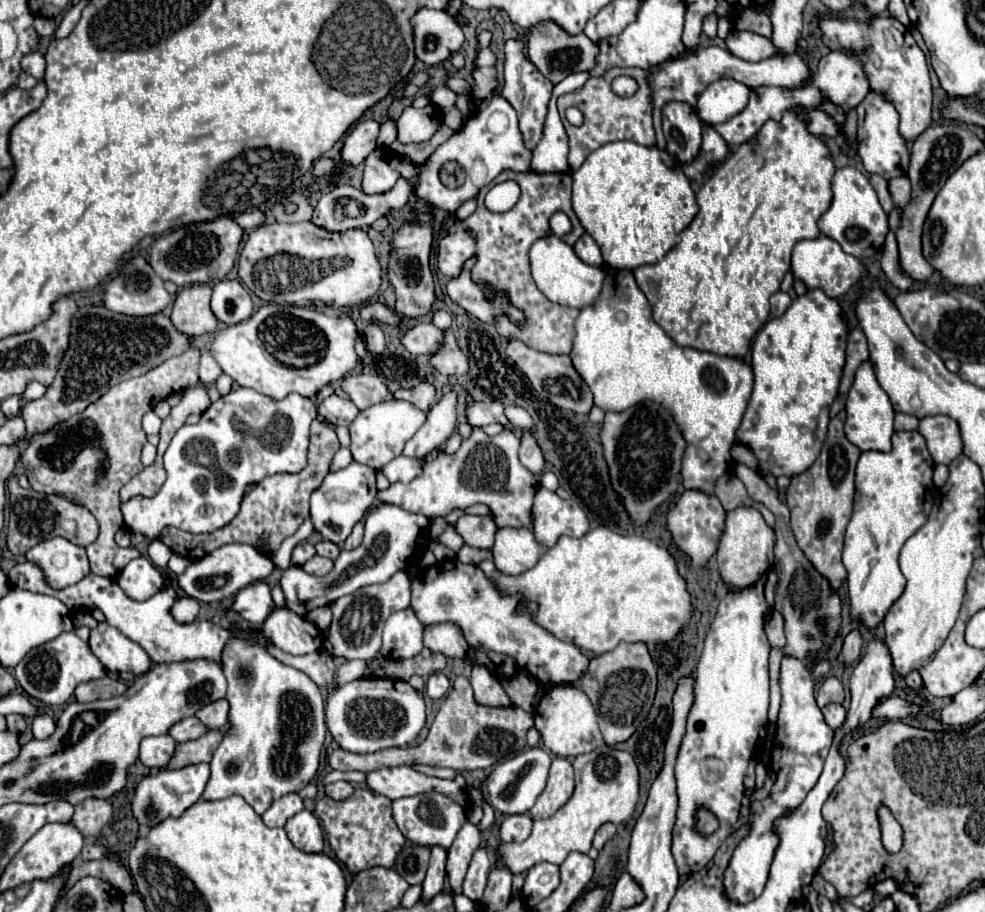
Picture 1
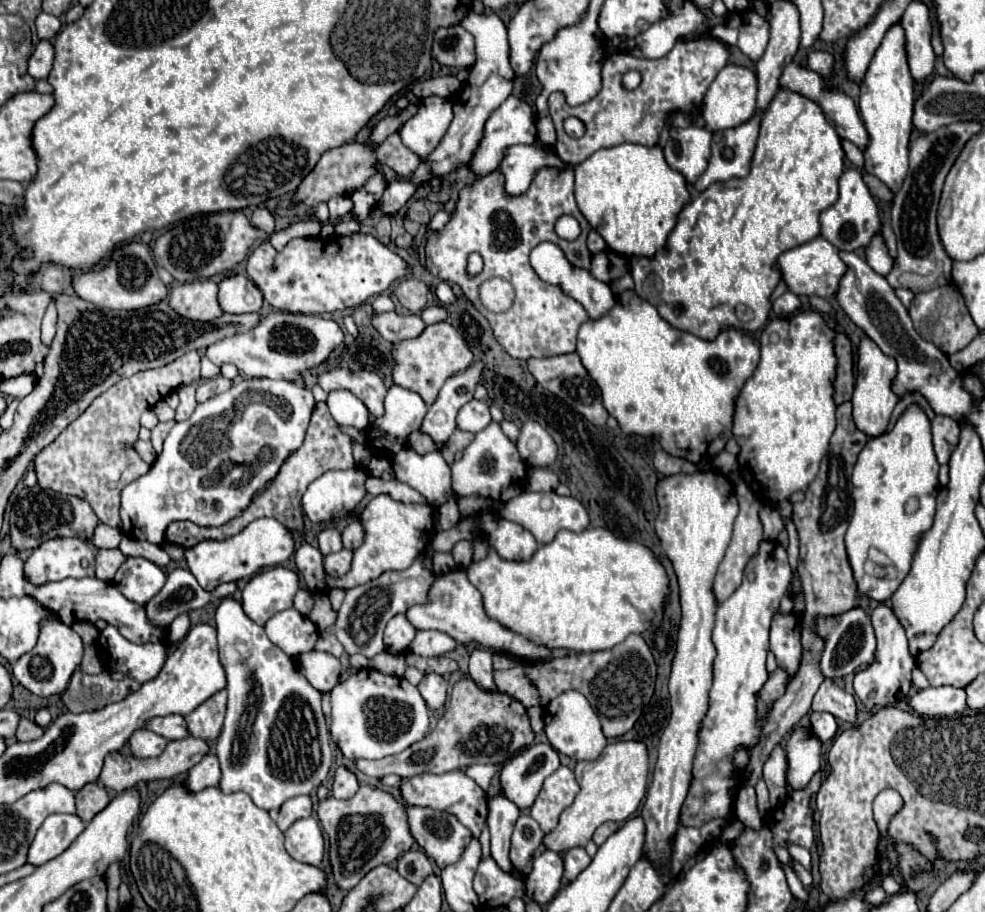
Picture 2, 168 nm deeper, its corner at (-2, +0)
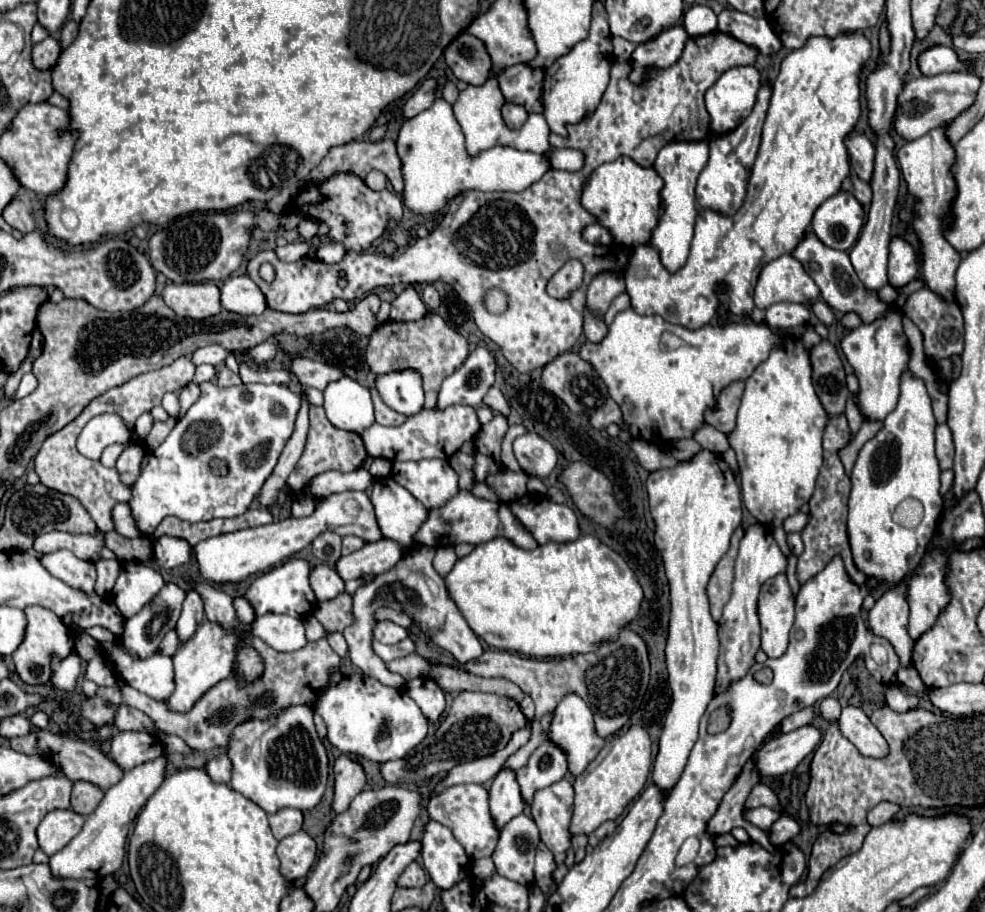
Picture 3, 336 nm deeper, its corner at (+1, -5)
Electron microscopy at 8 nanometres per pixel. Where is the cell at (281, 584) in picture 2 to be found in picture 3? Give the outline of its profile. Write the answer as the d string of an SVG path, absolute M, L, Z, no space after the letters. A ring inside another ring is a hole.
M289 559L289 561L273 567L271 571L259 575L245 591L245 599L249 601L249 605L253 607L257 617L261 617L265 613L285 613L291 617L307 619L317 605L315 595L311 593L311 587L309 587L309 571L311 571L311 567L307 561Z

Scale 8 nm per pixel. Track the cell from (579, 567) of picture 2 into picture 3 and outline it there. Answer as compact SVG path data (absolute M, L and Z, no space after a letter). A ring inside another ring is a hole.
M581 535L569 543L549 541L533 551L519 549L507 539L497 537L477 545L467 557L459 559L445 581L451 599L459 605L459 611L477 637L497 649L509 649L529 657L565 657L597 651L601 643L615 641L621 629L639 619L639 607L643 603L643 587L635 571L619 553L593 535Z

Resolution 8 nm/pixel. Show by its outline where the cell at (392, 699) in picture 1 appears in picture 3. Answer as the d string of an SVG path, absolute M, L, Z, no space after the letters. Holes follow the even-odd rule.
M363 673L343 677L337 685L325 689L315 701L315 713L319 713L327 725L327 739L341 753L357 755L373 763L385 763L405 757L427 735L427 719L409 697L405 689L393 689Z

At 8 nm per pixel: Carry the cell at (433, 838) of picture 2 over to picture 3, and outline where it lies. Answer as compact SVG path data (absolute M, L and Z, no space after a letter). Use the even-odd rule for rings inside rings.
M429 819L423 829L421 847L423 865L439 889L449 889L455 881L469 875L471 859L449 827Z

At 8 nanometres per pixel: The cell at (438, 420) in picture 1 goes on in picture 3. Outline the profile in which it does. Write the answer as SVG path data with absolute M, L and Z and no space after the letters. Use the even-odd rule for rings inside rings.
M477 347L467 361L449 375L439 391L437 407L439 411L451 405L471 405L479 407L487 389L495 381L495 359L485 347Z

